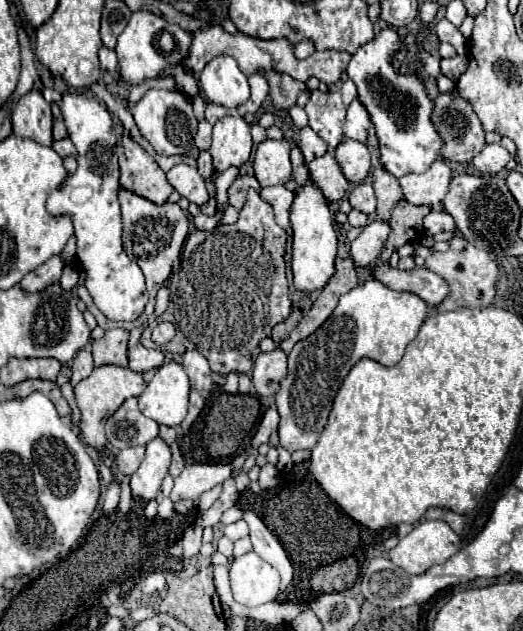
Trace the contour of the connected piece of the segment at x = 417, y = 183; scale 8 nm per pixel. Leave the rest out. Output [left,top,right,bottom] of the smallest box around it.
[399,161,451,207]

